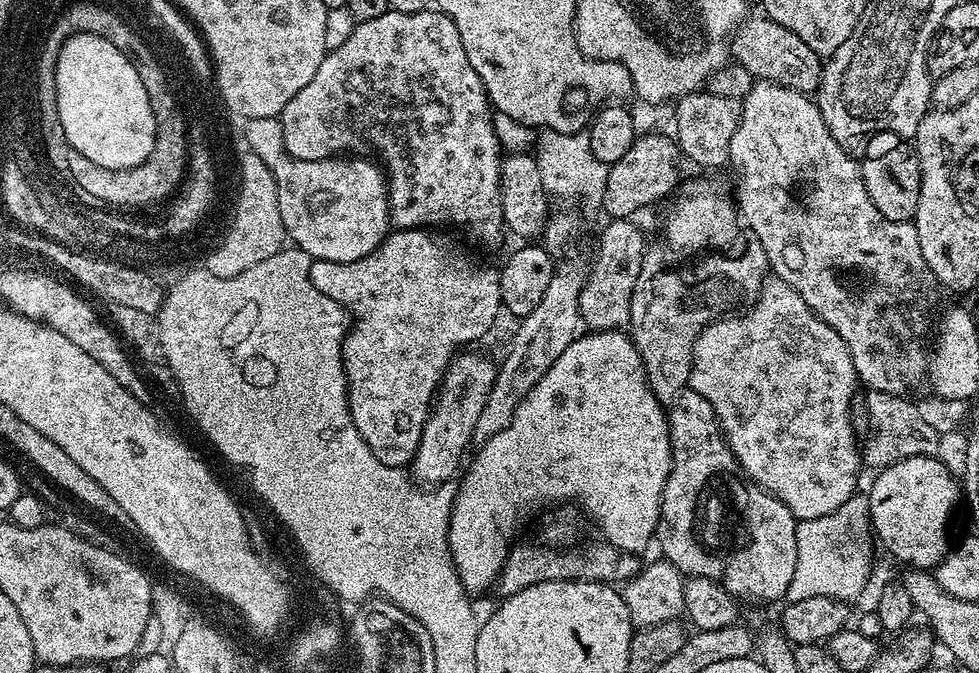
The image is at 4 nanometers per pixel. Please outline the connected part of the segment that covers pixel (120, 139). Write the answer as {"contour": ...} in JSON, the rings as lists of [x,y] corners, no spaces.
{"contour":[[[83,37],[73,38],[72,44],[68,44],[65,47],[65,53],[66,55],[62,57],[62,114],[64,116],[64,128],[73,137],[73,145],[81,147],[84,152],[92,152],[94,158],[104,160],[113,166],[118,166],[121,170],[138,166],[142,160],[146,159],[148,152],[154,148],[154,142],[156,141],[156,119],[152,113],[152,103],[146,94],[146,86],[142,86],[142,78],[138,78],[138,70],[134,70],[133,65],[125,62],[119,56],[119,53],[114,51],[112,44],[97,42],[95,37],[87,39]]]}

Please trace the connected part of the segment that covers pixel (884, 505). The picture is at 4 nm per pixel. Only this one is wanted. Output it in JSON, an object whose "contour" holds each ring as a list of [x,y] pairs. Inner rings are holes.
{"contour":[[[930,456],[906,458],[888,468],[875,473],[876,481],[872,489],[866,492],[868,498],[868,518],[875,539],[884,543],[884,548],[896,560],[902,560],[912,570],[932,570],[948,555],[948,523],[952,520],[952,511],[956,508],[956,499],[961,499],[957,477],[953,476],[942,462]]]}

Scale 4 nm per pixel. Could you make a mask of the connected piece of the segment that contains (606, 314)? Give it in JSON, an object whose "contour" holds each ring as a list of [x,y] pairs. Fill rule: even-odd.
{"contour":[[[609,219],[607,223],[592,264],[590,260],[588,281],[584,283],[580,295],[580,319],[583,327],[593,332],[614,332],[628,328],[634,282],[638,282],[640,267],[646,258],[644,236],[639,226],[632,224],[636,222],[631,219]]]}

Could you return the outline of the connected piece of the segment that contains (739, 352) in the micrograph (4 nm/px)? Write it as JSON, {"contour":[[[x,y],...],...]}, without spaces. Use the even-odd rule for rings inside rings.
{"contour":[[[775,278],[765,279],[760,287],[760,295],[752,301],[747,310],[739,314],[729,314],[706,325],[694,346],[690,386],[695,392],[702,394],[702,398],[706,398],[710,406],[714,406],[714,414],[720,423],[724,441],[730,446],[745,476],[759,488],[766,489],[771,496],[781,500],[796,515],[797,521],[832,516],[834,510],[838,510],[838,506],[857,495],[856,475],[859,474],[860,468],[862,469],[862,461],[858,447],[858,432],[854,427],[854,408],[852,412],[852,399],[856,396],[856,388],[858,389],[854,360],[846,350],[846,342],[838,338],[838,332],[826,326],[826,322],[822,322],[822,318],[818,318],[818,314],[814,314],[814,310],[806,306],[806,302],[802,302],[802,296],[798,294],[798,290],[794,290],[794,286],[788,286],[786,282]]]}

